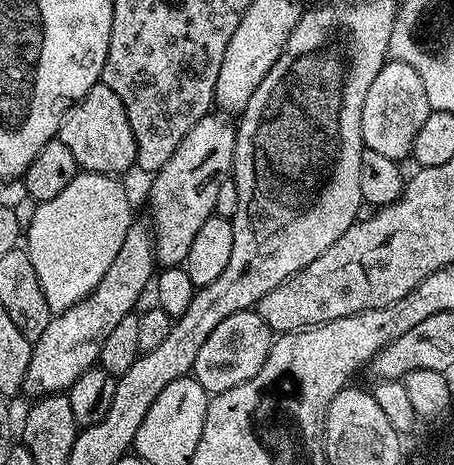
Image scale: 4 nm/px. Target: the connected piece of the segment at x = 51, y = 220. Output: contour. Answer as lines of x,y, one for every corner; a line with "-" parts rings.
78,171
77,176
71,178
71,183
56,198
51,198
51,202
38,204
35,218
31,218
29,227
24,229
23,247
31,258
31,266
35,266
35,274
39,278
39,286
43,286
50,313
63,312
80,300
85,300
87,294
91,294
91,290
99,286
103,274
107,274
107,266
115,262
115,254
119,254
123,238
127,238
129,225
135,220
129,196
121,182
115,176

